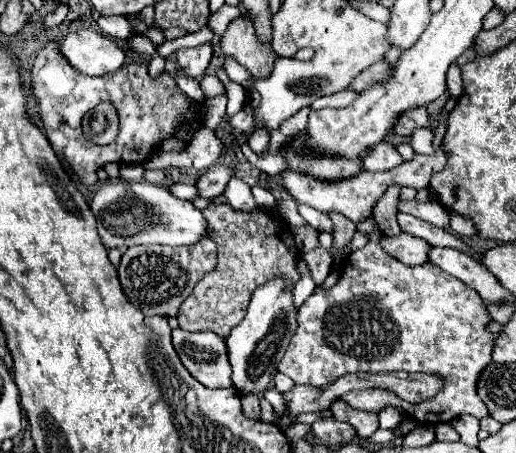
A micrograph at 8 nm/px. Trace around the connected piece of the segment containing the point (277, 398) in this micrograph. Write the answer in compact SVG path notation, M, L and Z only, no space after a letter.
M269 387L263 391L263 397L275 407L275 413L277 413L277 419L281 419L281 415L285 413L285 405L283 405L283 399L281 399L281 393L275 389L275 387Z

